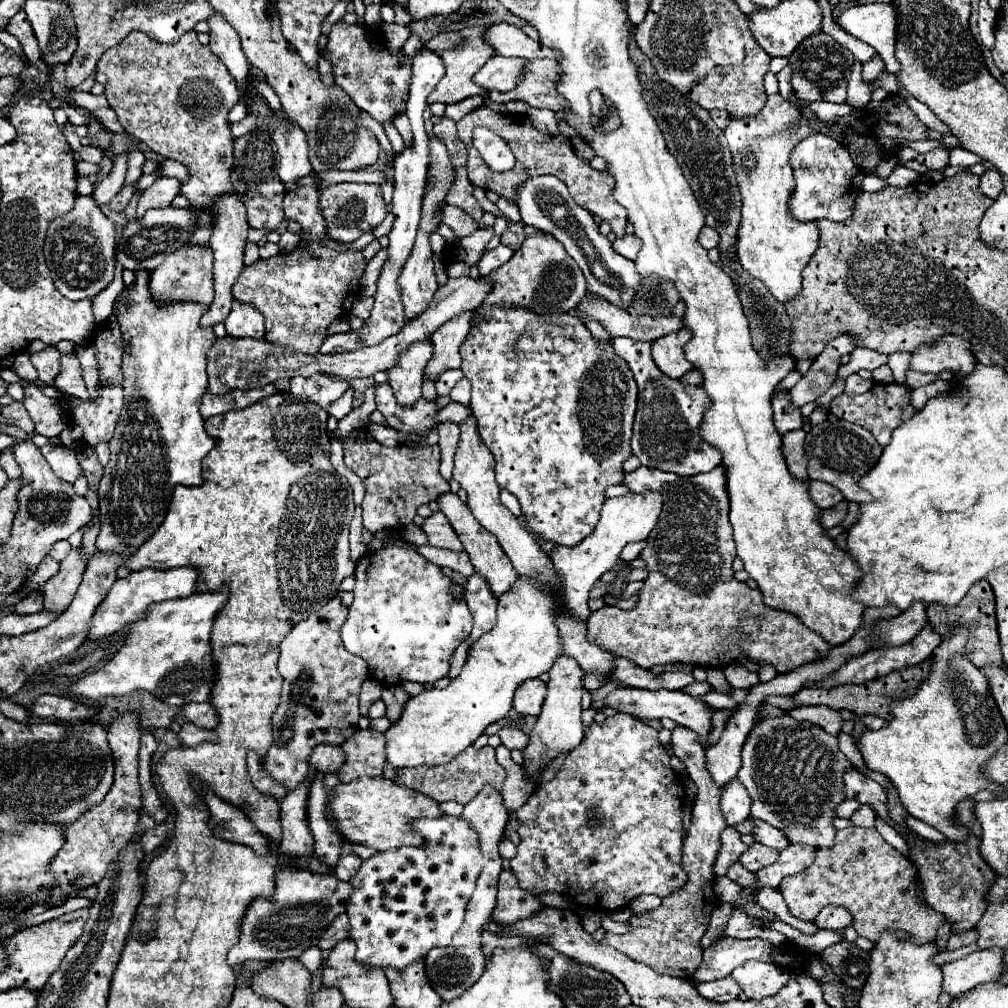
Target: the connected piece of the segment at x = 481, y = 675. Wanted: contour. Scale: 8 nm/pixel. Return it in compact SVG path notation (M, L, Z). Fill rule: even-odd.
M519 577L511 593L499 599L497 625L493 631L485 633L473 649L469 649L461 675L445 689L425 689L417 697L411 697L401 719L385 731L387 761L393 767L449 763L465 751L487 725L507 717L517 687L527 679L547 673L563 653L553 621L557 609L559 603L553 593L541 591Z

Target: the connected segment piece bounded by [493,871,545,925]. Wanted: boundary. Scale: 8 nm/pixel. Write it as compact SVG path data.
M503 871L499 879L499 893L497 905L493 909L493 919L499 923L515 923L519 919L527 919L539 913L545 905L539 897L531 895L529 891L519 889L519 883L511 871Z

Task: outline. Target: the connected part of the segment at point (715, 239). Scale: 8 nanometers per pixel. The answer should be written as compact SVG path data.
M703 227L701 233L699 233L699 243L701 243L703 249L713 249L719 243L719 233L711 227Z

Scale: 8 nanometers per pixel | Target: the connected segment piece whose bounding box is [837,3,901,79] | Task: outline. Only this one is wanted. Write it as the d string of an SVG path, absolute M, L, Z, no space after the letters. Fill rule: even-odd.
M867 3L849 7L837 17L837 23L853 37L869 43L887 63L887 73L899 77L899 61L895 57L897 41L897 7L893 3Z

